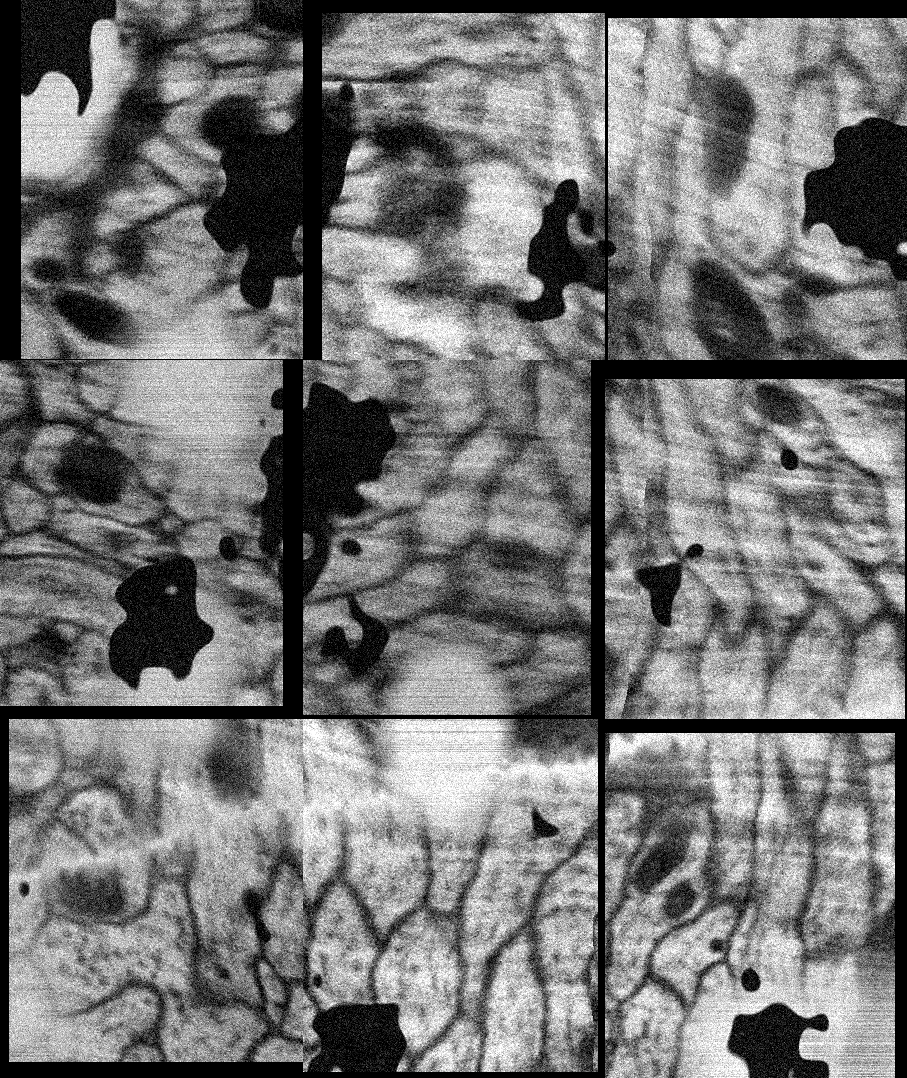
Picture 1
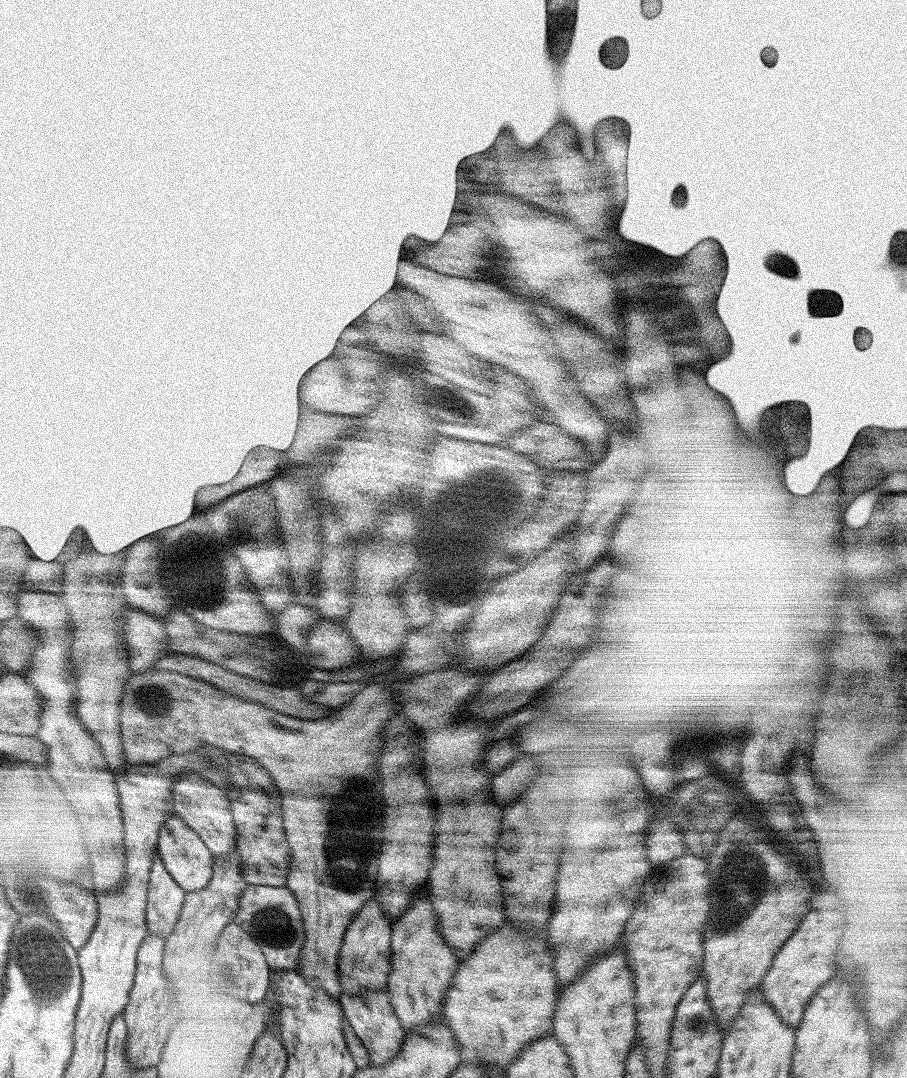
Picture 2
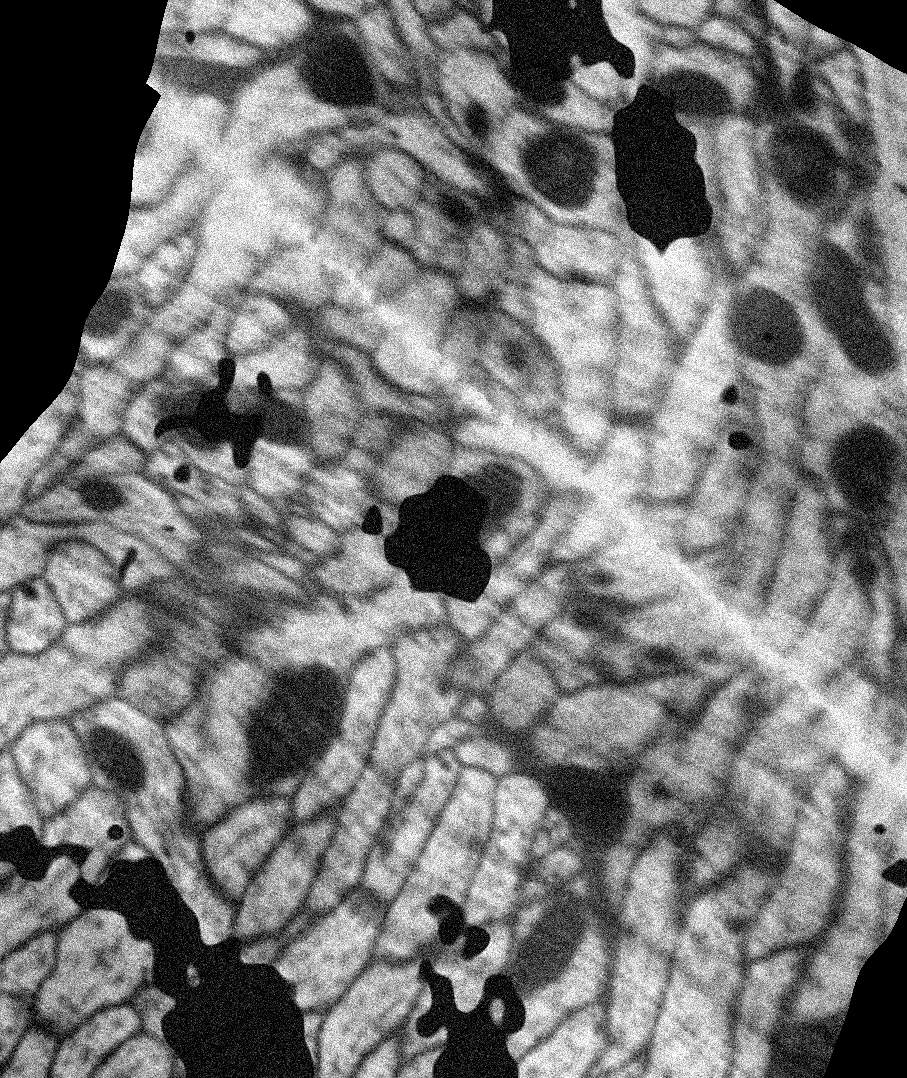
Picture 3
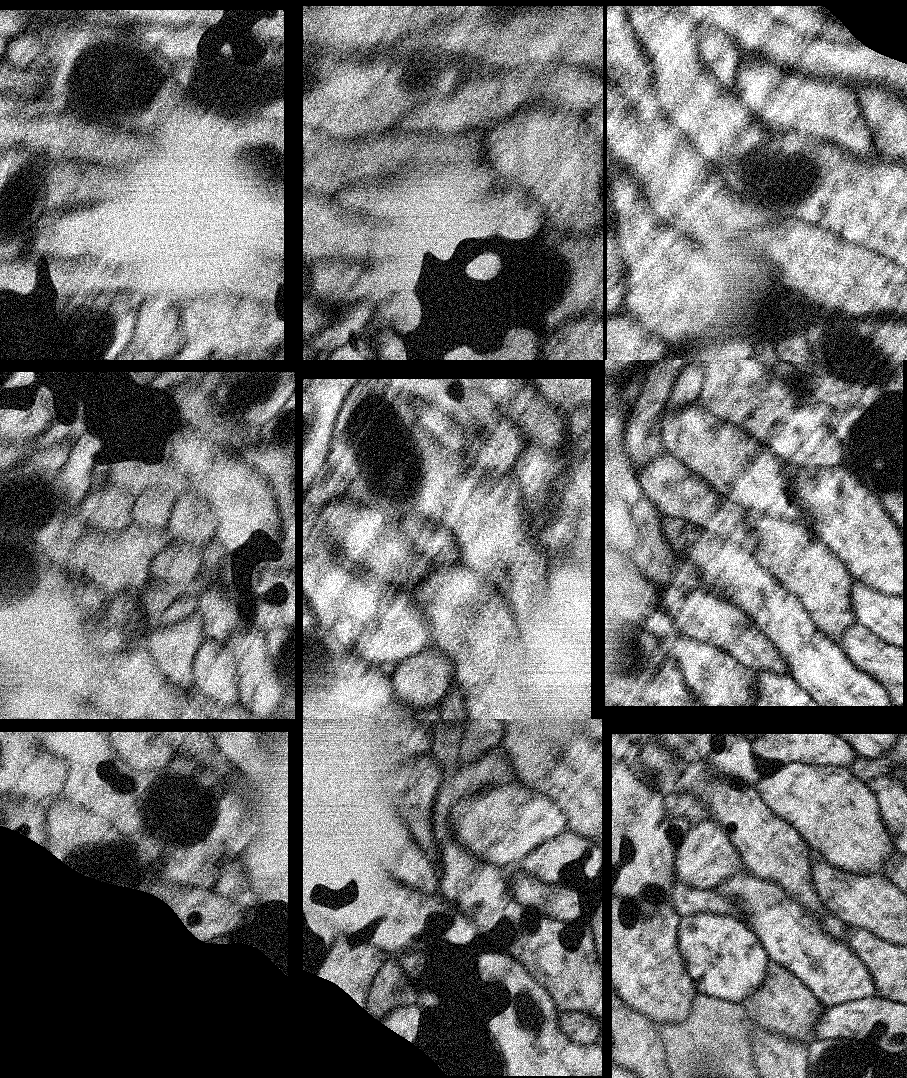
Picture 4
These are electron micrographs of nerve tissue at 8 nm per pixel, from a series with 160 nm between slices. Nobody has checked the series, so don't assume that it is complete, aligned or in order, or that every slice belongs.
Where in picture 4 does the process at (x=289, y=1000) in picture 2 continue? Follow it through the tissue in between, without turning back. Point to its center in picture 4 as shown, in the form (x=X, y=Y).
(x=832, y=806)

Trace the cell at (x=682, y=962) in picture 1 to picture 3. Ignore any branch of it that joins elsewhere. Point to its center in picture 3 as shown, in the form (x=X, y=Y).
(x=543, y=1077)

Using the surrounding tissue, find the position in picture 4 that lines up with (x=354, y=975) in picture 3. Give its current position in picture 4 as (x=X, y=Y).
(x=845, y=571)

